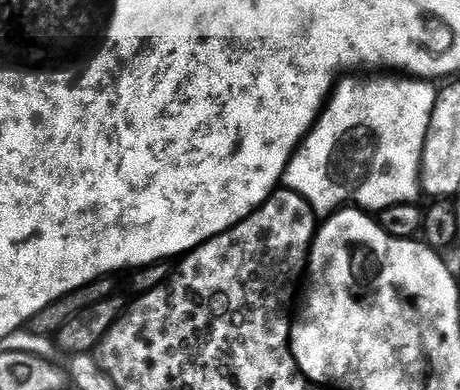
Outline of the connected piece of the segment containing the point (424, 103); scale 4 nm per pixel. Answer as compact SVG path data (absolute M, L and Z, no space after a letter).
M349 75L344 79L337 82L326 106L321 111L320 117L318 117L317 122L313 125L313 129L311 132L305 136L304 141L301 142L301 146L297 148L297 152L293 154L293 157L289 160L289 165L285 169L285 175L283 178L284 188L290 189L291 191L295 191L299 196L303 199L307 199L307 203L311 208L313 208L314 213L318 215L332 215L337 212L338 209L342 207L356 207L359 209L364 209L366 211L380 211L382 209L386 209L387 207L391 207L392 205L398 205L399 203L413 203L418 199L417 196L422 196L423 190L421 188L421 160L423 159L423 147L425 146L425 140L427 139L427 131L431 127L431 115L435 111L435 103L437 102L437 95L439 92L438 86L432 80L429 79L410 79L405 75Z

